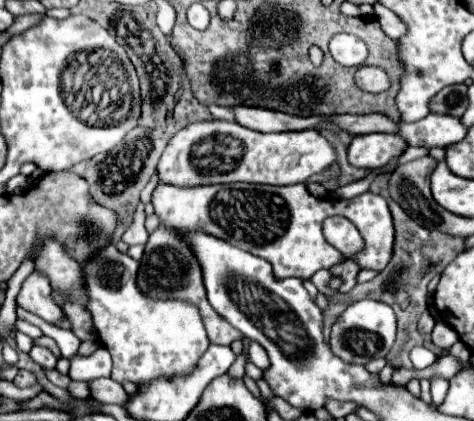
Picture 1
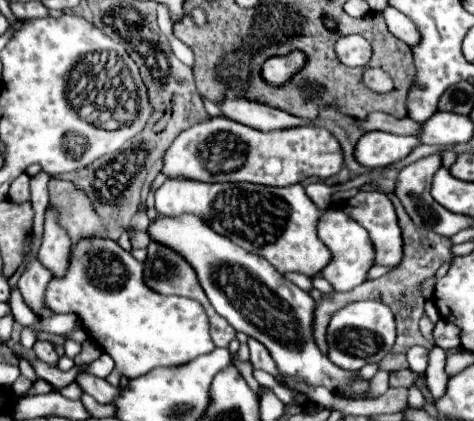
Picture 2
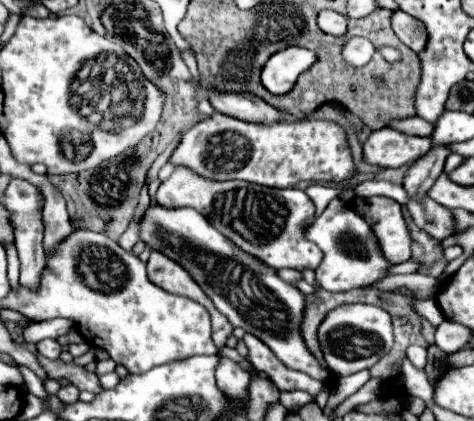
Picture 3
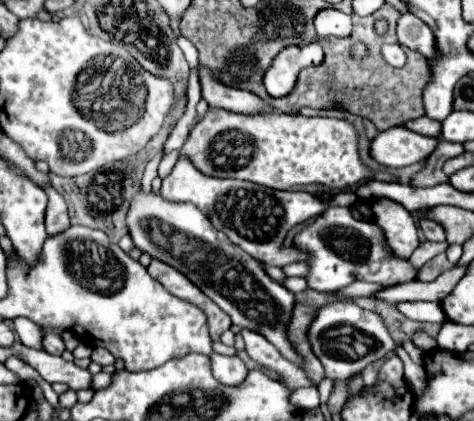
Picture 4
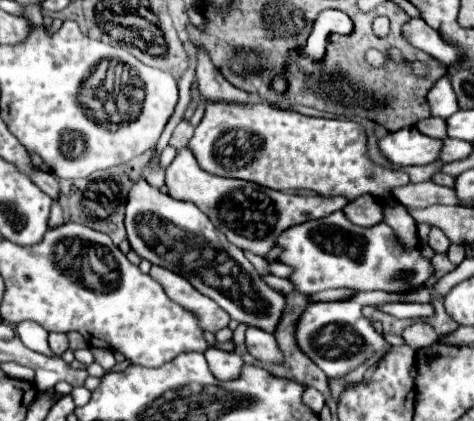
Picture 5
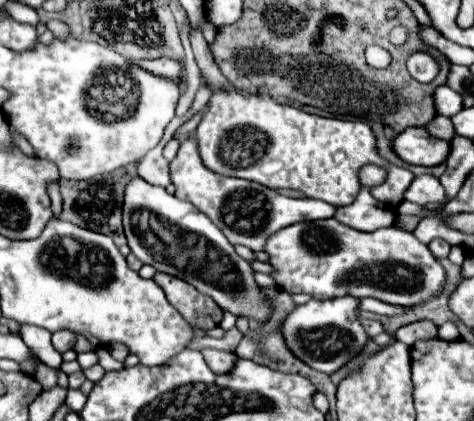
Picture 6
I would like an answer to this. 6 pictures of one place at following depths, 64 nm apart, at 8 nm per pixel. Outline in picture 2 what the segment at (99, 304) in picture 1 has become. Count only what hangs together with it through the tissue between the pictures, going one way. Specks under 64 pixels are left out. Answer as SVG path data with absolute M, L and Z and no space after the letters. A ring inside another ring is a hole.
M92 236L88 240L78 240L70 252L70 266L62 278L52 278L48 282L44 304L52 308L54 314L76 314L90 334L90 338L110 354L116 362L116 368L106 380L117 386L123 376L138 378L148 374L152 368L158 366L178 366L194 360L196 356L212 351L215 345L210 338L210 324L204 308L196 304L196 300L182 298L182 296L162 296L152 292L144 284L144 264L138 262L130 252L122 250L114 240Z

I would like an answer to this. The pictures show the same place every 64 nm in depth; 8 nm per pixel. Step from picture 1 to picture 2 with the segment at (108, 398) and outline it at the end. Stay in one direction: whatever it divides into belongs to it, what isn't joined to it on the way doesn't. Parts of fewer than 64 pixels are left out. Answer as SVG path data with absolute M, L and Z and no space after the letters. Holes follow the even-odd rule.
M78 374L76 376L76 384L80 384L80 388L94 396L100 404L108 404L112 398L118 396L118 388L110 386L104 378L96 378L92 374Z

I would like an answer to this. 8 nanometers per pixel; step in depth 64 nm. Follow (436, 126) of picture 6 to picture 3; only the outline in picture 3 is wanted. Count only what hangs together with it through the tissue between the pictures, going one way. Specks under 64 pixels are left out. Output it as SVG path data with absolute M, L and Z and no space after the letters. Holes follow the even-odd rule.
M412 116L412 118L404 118L404 120L392 120L390 128L396 128L404 134L412 134L412 136L430 136L432 134L432 122L426 122L420 116Z

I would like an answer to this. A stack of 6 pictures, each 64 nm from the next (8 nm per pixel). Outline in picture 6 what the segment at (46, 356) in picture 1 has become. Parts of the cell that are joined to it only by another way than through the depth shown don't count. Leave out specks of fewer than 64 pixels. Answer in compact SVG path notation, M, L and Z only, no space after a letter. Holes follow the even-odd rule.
M60 330L60 332L54 332L52 334L52 344L58 352L66 352L70 348L74 348L74 342L76 342L76 332L68 332L68 330Z

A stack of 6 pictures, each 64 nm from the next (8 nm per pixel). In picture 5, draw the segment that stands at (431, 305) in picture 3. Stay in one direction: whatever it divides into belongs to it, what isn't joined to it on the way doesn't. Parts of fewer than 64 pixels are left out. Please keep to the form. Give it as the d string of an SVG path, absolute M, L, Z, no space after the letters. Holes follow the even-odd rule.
M384 302L376 304L376 308L396 318L428 318L434 314L434 308L430 304L414 304L414 302Z

